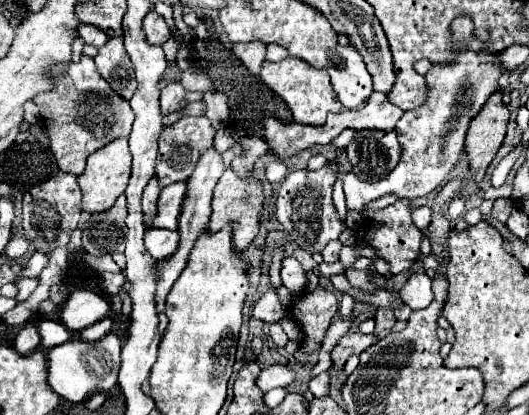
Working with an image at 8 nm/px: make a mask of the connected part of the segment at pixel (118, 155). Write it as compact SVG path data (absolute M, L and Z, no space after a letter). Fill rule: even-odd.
M127 139L111 141L105 147L97 149L93 155L89 155L87 167L83 175L79 175L79 187L83 193L83 203L81 203L83 211L101 213L101 211L111 209L115 199L125 191L129 175L131 175L131 153L129 153Z

